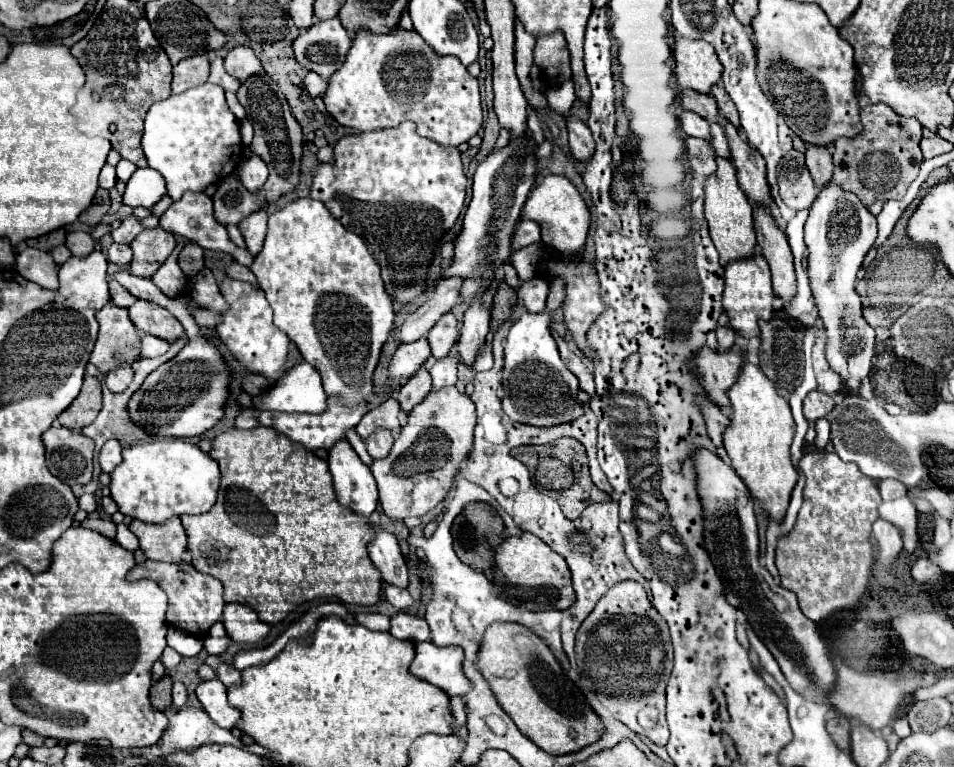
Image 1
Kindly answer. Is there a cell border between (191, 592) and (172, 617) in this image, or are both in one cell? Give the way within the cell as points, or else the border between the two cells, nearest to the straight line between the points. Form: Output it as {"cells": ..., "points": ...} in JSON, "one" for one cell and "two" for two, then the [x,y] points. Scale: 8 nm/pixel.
{"cells":"one","points":[[180,603]]}

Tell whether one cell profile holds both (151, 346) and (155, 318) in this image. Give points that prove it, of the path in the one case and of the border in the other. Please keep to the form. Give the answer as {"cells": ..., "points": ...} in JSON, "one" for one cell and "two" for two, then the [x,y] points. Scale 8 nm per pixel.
{"cells":"two","points":[[144,334],[154,335],[158,338],[162,338],[162,340],[167,340],[171,343]]}

